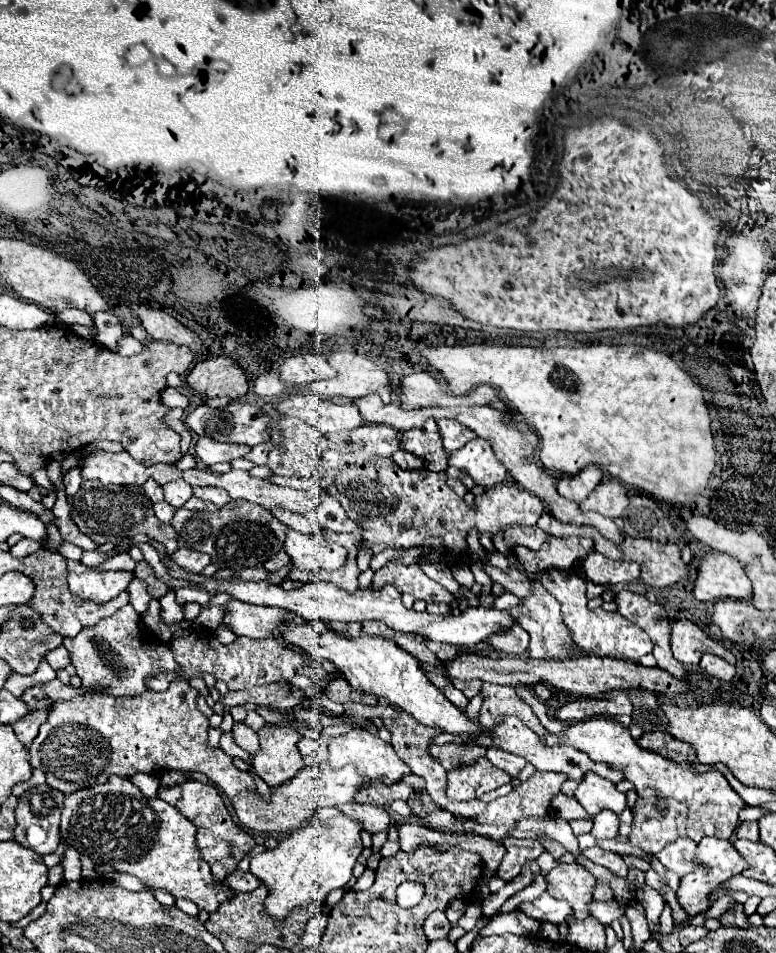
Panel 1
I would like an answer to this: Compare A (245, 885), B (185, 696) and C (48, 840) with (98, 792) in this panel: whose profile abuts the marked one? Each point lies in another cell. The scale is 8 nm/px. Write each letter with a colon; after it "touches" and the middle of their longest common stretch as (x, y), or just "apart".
A: touches (228, 886)
B: touches (97, 784)
C: touches (59, 819)

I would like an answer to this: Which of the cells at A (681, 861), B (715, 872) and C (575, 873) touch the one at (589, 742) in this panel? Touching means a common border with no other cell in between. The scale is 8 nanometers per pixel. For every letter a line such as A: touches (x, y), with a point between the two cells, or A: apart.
A: touches (674, 840)
B: touches (714, 837)
C: apart

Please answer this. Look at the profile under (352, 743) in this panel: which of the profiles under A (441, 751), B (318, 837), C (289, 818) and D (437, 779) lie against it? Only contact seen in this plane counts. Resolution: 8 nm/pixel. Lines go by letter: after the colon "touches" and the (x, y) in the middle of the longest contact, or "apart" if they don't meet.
A: apart
B: apart
C: touches (353, 768)
D: touches (400, 758)

